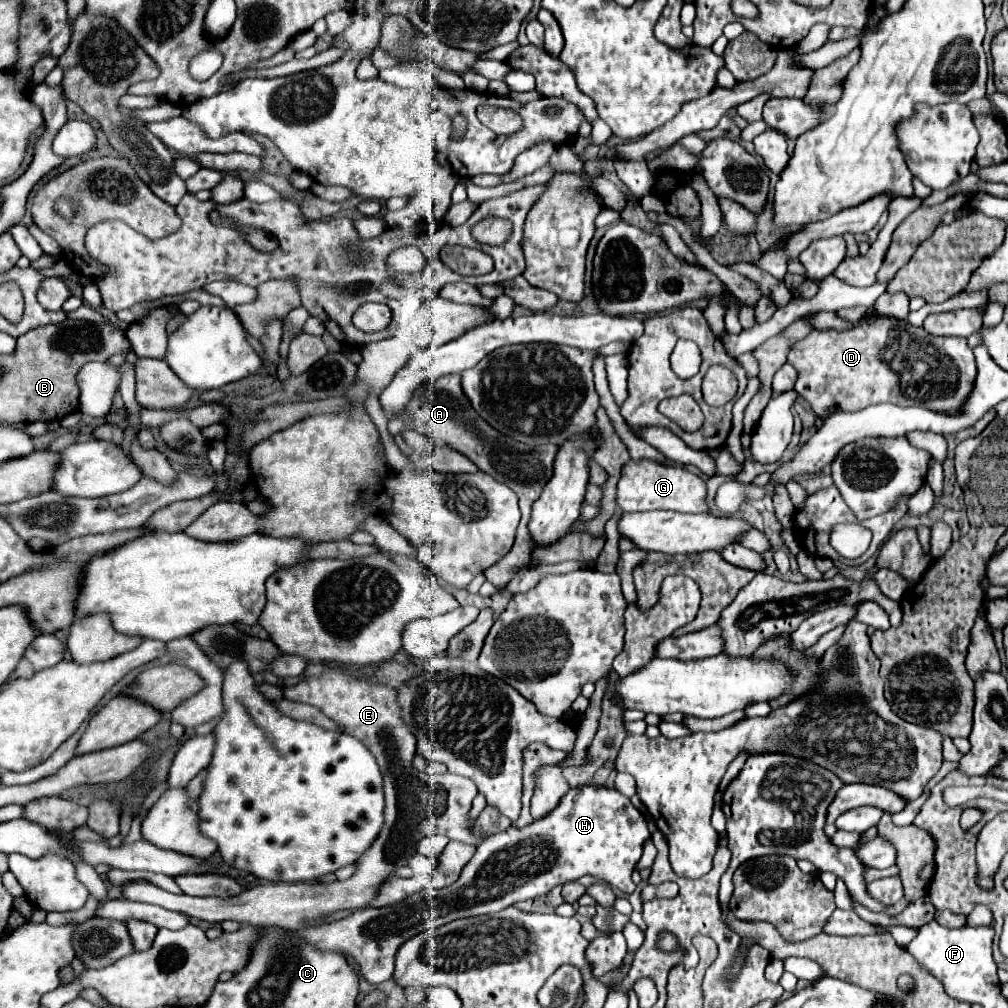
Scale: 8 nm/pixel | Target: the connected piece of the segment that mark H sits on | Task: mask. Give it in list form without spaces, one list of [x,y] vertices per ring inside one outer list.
[[[577,786],[561,798],[561,804],[549,812],[545,820],[535,820],[521,830],[511,826],[505,832],[489,836],[475,850],[455,884],[439,890],[425,888],[393,906],[355,910],[343,920],[309,926],[299,934],[319,950],[341,952],[355,960],[359,972],[371,984],[379,984],[393,976],[399,946],[433,926],[469,916],[495,914],[519,900],[543,896],[553,886],[573,882],[587,874],[623,894],[631,894],[636,889],[631,872],[649,836],[647,820],[627,796],[613,788]]]

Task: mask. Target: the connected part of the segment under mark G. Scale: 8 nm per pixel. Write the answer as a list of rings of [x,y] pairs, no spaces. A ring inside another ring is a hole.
[[[629,460],[617,486],[617,504],[623,512],[649,512],[649,510],[677,510],[677,512],[709,512],[705,480],[681,466],[665,466],[653,460]]]

